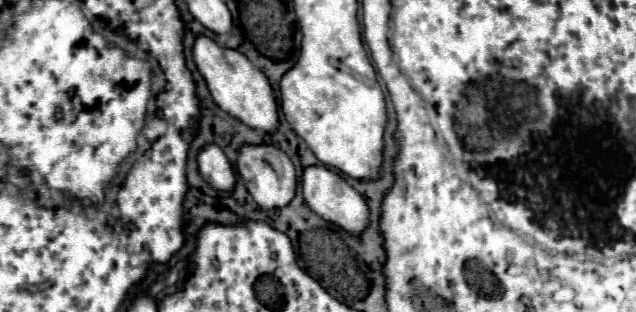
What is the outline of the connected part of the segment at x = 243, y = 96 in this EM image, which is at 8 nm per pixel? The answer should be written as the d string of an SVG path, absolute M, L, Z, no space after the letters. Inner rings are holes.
M198 37L194 45L194 61L208 83L212 99L222 111L226 111L228 115L236 117L244 125L256 131L262 131L266 135L272 135L272 131L278 131L280 127L278 101L274 97L272 85L268 77L260 69L256 69L242 53L220 47L208 37Z

